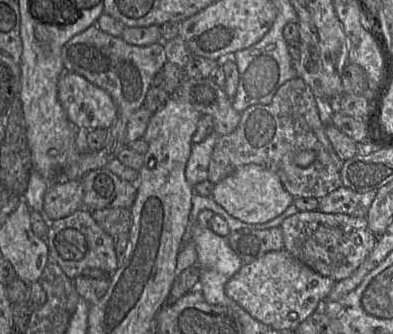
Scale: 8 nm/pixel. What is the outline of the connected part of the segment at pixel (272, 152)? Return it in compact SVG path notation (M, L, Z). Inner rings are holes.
M295 77L280 86L270 104L256 104L243 111L237 128L231 134L219 137L210 160L208 181L217 184L241 166L257 164L274 172L294 198L320 199L341 187L344 161L337 156L325 134L325 125L319 118L315 98L310 87L301 78ZM303 151L315 154L315 160L307 167L301 167L295 162L295 157Z

